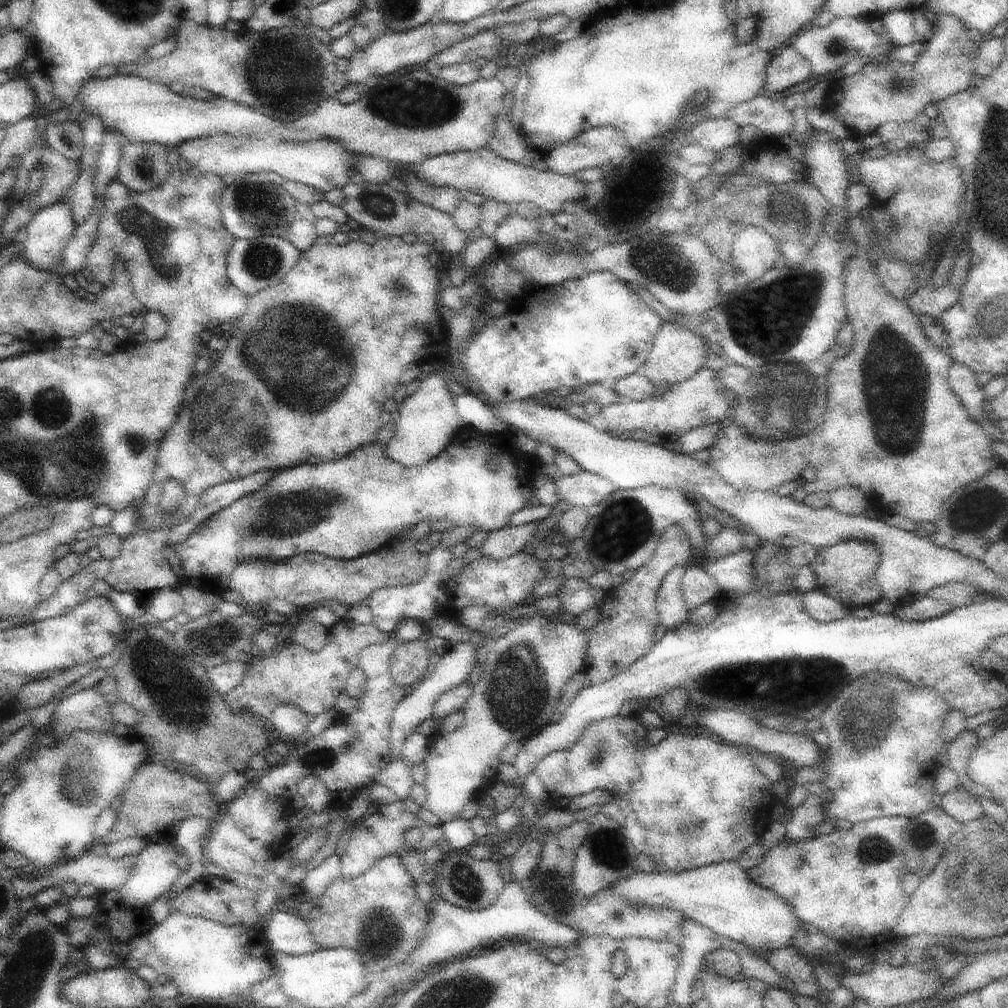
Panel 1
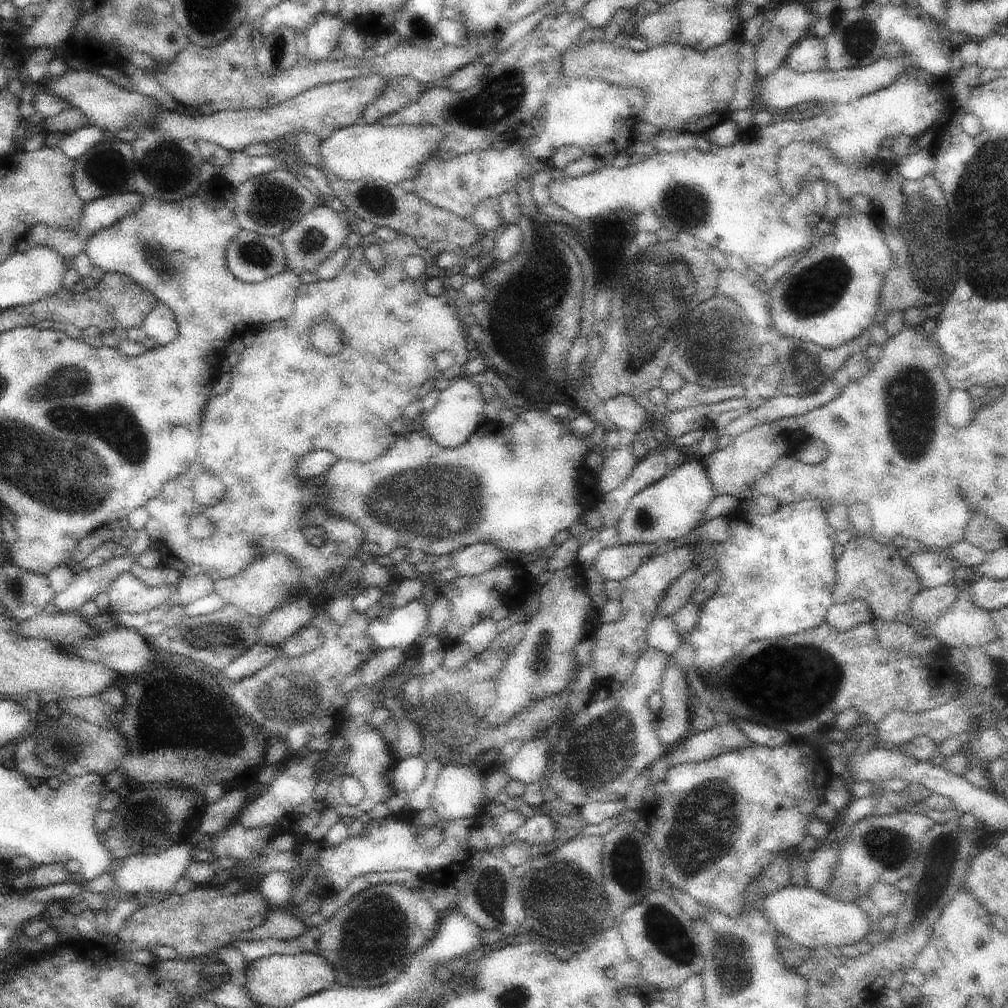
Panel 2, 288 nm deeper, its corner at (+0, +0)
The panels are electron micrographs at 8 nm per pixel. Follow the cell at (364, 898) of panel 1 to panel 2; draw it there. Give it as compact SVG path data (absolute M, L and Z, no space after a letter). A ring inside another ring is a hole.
M377 884L371 886L341 906L333 918L321 926L309 926L301 938L291 942L283 940L235 940L227 946L239 950L247 958L247 968L269 954L297 956L297 954L319 954L335 970L337 986L381 986L393 982L403 968L409 966L411 958L435 938L441 924L441 914L435 912L427 900L421 898L421 890L411 890L401 884Z

